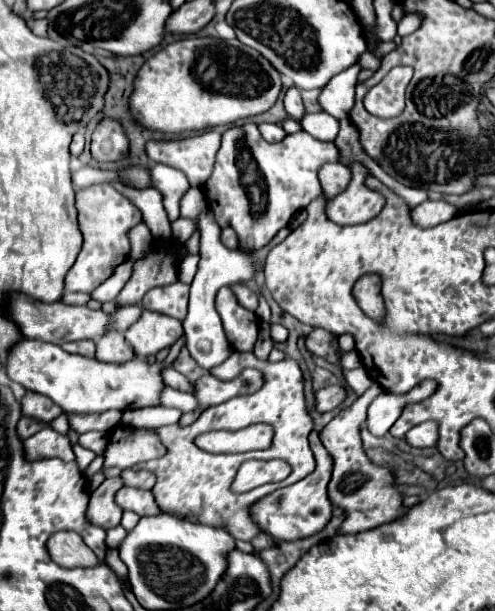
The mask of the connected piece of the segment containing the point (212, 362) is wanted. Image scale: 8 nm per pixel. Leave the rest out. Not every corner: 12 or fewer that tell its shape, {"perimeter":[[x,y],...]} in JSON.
{"perimeter":[[203,210],[201,260],[183,322],[187,348],[209,370],[233,352],[213,306],[223,286],[251,280],[255,266],[221,244]]}

